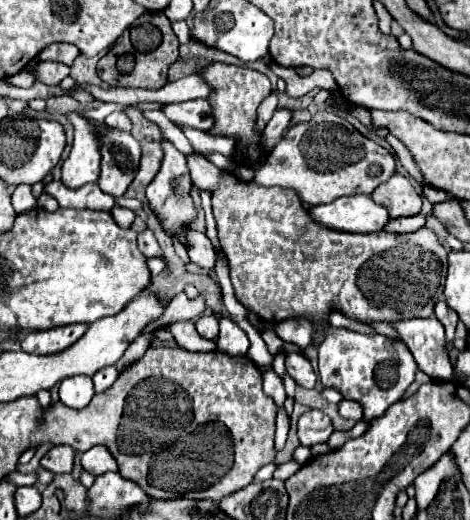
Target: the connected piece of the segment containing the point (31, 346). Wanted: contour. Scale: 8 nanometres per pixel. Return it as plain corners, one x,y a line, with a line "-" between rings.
69,324
49,330
35,330
23,338
21,350
27,354
41,354
41,356
57,354
67,350
71,344
75,344
85,332
87,332
87,324

